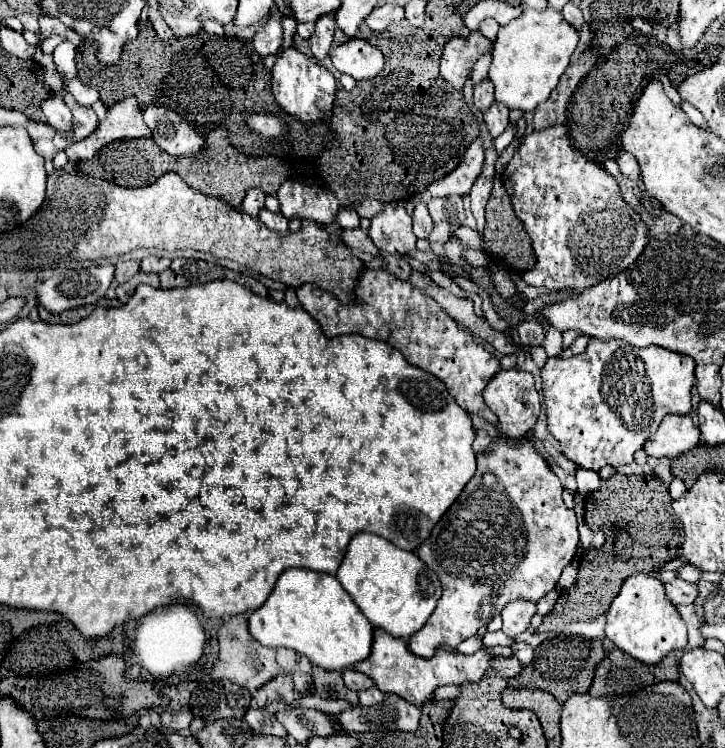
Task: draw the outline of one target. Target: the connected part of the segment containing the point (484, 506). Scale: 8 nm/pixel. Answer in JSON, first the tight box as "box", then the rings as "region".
{"box":[408,439,578,657],"region":[[[492,439],[484,453],[478,453],[478,469],[452,503],[446,515],[432,527],[430,535],[418,547],[418,557],[438,573],[442,581],[442,601],[434,617],[408,639],[408,647],[418,657],[432,657],[438,645],[456,649],[464,639],[474,637],[480,627],[486,627],[494,615],[510,601],[538,601],[552,591],[562,569],[578,551],[578,519],[562,501],[562,483],[554,475],[546,459],[536,451],[532,439],[500,441]]]}

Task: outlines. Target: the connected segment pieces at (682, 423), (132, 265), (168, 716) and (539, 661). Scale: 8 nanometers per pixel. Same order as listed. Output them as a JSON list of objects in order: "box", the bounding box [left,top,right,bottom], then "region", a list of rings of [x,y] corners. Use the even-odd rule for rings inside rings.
[{"box":[644,415,700,457],"region":[[[666,415],[654,435],[644,443],[644,451],[650,457],[678,457],[700,441],[698,427],[690,415]]]},{"box":[116,261,140,283],"region":[[[120,261],[116,263],[116,281],[126,283],[140,271],[140,261]]]},{"box":[162,709,194,731],"region":[[[188,709],[176,711],[176,713],[172,713],[172,711],[162,713],[162,725],[164,725],[164,727],[170,727],[170,729],[174,729],[174,731],[188,729],[190,723],[192,723],[192,719],[194,719],[194,715],[192,715]]]},{"box":[508,615,606,703],"region":[[[600,615],[594,621],[576,621],[560,629],[552,631],[536,631],[534,633],[534,661],[522,669],[522,673],[508,681],[512,689],[542,689],[552,693],[560,703],[564,703],[574,693],[586,693],[590,689],[594,669],[598,661],[604,657],[602,641],[604,641],[604,625],[606,619]]]}]

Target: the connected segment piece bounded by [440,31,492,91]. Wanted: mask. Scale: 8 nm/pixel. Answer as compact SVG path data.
M472 31L468 37L452 37L440 57L440 75L460 91L474 67L474 63L488 53L492 41L480 31Z

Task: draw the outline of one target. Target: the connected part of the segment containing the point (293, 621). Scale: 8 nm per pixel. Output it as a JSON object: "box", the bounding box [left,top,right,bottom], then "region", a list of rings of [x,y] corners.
{"box":[248,567,374,671],"region":[[[292,567],[292,569],[286,569],[278,577],[270,597],[264,601],[262,607],[258,607],[250,615],[248,631],[264,647],[274,647],[274,649],[286,647],[286,649],[292,649],[300,655],[306,655],[314,665],[318,665],[322,669],[342,671],[342,669],[352,667],[358,661],[364,661],[370,655],[374,627],[362,615],[362,611],[356,607],[352,597],[346,593],[346,589],[340,585],[340,581],[334,575]]]}

